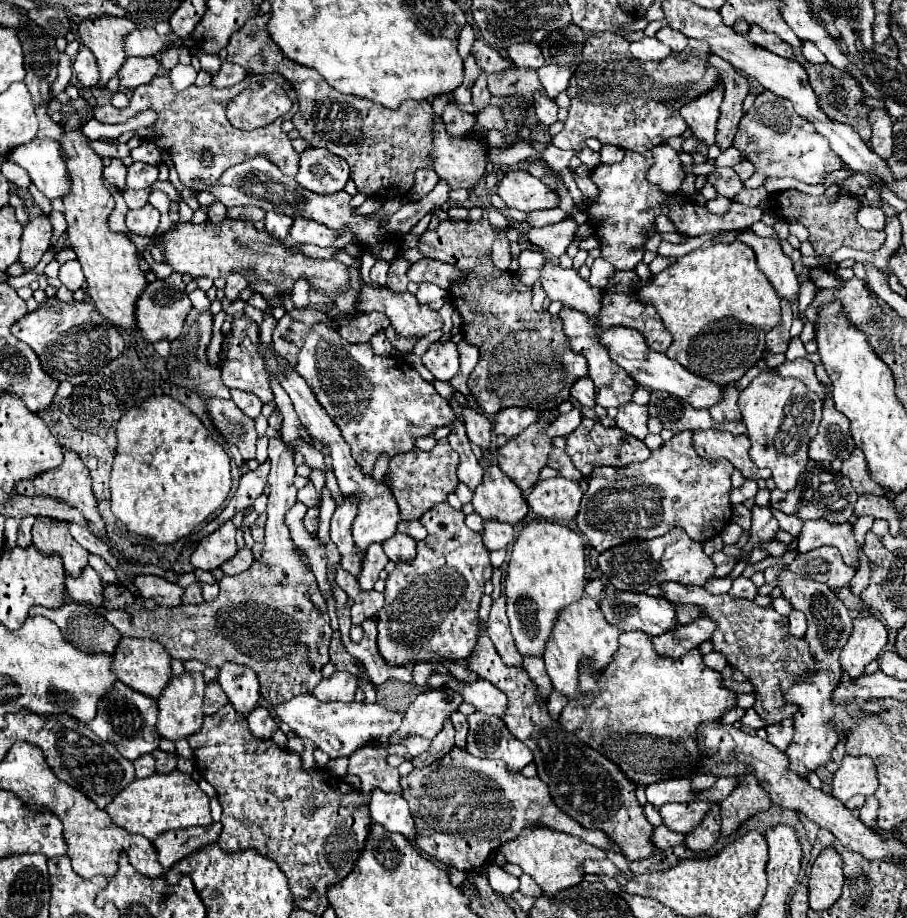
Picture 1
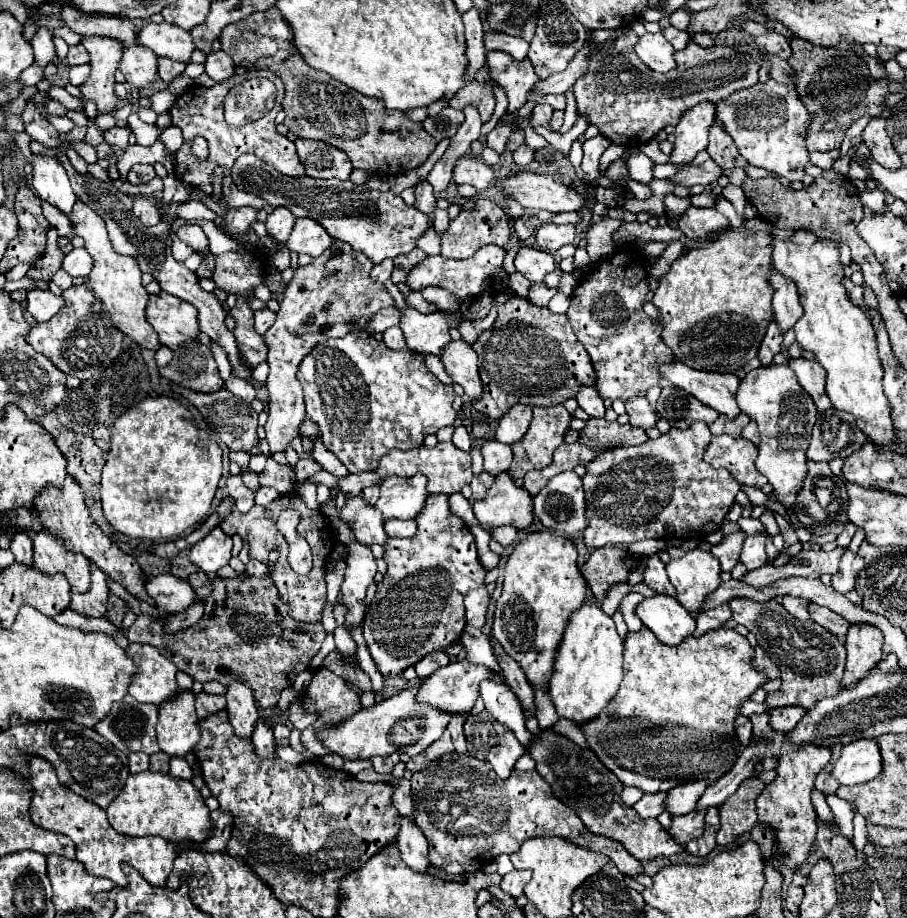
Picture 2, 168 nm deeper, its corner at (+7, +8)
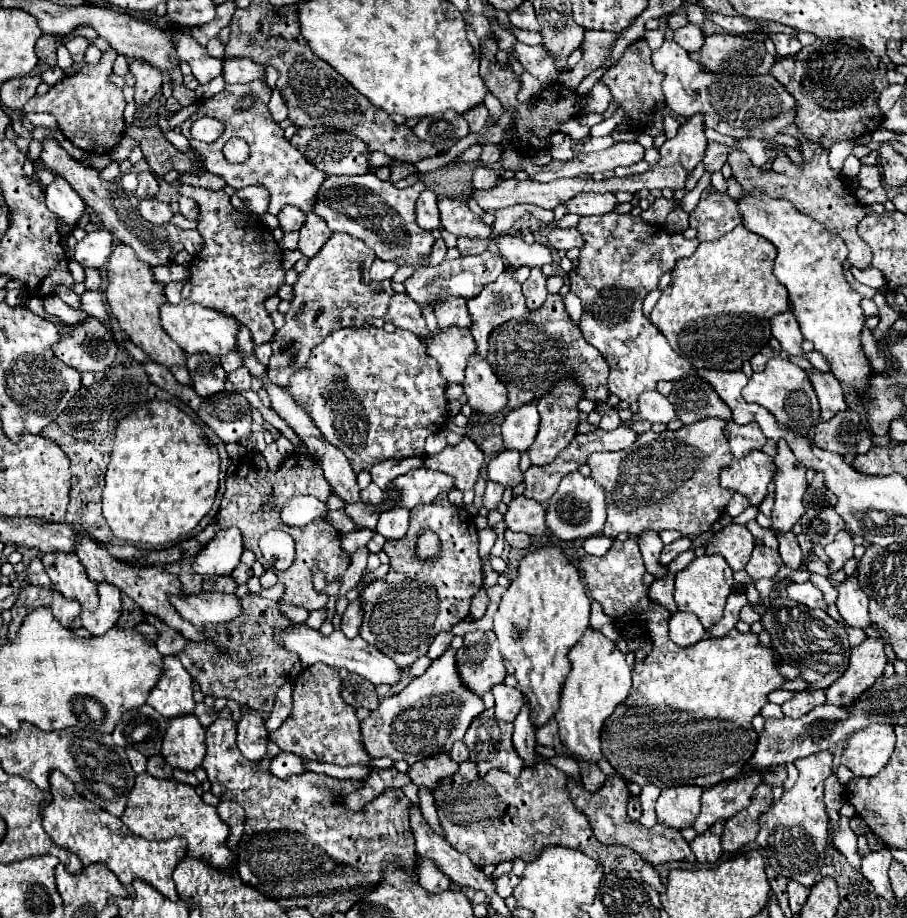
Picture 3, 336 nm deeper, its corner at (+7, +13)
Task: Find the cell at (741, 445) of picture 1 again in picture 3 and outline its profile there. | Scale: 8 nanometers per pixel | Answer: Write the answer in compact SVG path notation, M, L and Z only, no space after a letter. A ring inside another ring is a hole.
M752 450L742 458L734 458L730 466L720 470L720 484L724 488L746 494L750 498L750 504L758 506L768 494L772 472L772 458L760 450Z

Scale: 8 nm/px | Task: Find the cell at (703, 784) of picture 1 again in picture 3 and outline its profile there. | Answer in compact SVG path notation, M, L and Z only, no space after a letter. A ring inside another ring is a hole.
M672 786L664 788L656 800L658 822L668 824L676 830L692 826L694 818L700 812L702 788L698 786Z

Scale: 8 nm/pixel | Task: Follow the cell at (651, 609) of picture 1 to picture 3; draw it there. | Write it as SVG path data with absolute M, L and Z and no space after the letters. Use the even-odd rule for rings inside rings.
M676 610L670 614L670 640L682 648L704 640L704 626L692 612Z

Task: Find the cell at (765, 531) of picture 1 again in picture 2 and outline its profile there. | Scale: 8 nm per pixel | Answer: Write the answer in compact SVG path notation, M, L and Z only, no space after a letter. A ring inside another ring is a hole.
M764 535L746 537L740 561L744 563L744 567L748 571L754 571L754 569L760 569L760 567L768 565L768 555L766 555L764 547L766 547L766 537Z

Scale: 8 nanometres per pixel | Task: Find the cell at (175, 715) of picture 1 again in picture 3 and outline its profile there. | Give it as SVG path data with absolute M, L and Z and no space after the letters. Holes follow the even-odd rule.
M194 714L168 718L168 728L162 740L160 754L172 768L194 770L202 764L206 754L204 726Z

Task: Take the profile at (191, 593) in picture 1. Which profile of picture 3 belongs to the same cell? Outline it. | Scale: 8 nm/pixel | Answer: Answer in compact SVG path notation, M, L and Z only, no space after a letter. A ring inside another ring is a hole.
M210 576L204 580L202 590L210 590L210 592L226 592L232 594L236 590L236 582L230 576Z

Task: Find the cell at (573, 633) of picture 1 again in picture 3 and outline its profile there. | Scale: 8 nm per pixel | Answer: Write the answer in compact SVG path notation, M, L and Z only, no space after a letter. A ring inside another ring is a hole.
M592 626L586 628L582 638L570 650L568 658L572 670L562 686L560 708L554 716L560 726L560 740L570 748L570 752L576 752L590 762L598 762L602 756L600 728L604 720L614 712L614 708L630 694L630 666L618 646Z

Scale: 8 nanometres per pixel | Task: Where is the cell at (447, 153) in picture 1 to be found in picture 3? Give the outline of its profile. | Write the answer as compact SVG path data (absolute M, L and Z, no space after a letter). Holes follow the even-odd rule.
M478 164L476 170L472 172L472 186L476 190L488 190L494 188L494 184L498 182L498 172L486 164Z

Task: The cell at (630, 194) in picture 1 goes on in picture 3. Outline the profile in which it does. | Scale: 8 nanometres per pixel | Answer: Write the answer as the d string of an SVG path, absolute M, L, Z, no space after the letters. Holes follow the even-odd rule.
M706 188L694 212L690 214L690 228L698 232L700 242L718 240L726 232L742 224L738 204L728 194L718 194L714 188Z

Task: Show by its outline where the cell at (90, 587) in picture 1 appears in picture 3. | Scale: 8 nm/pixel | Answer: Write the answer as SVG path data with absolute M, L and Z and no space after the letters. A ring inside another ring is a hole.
M100 582L98 596L100 596L100 604L96 610L82 610L80 612L82 626L94 636L106 634L118 622L118 618L122 614L118 588L114 588L108 582Z

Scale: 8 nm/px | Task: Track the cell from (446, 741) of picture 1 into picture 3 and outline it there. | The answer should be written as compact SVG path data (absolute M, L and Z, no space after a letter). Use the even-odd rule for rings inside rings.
M448 752L418 760L408 768L410 780L416 786L426 786L426 788L434 788L438 784L438 780L452 776L454 772L458 772L458 764L452 760L452 756Z

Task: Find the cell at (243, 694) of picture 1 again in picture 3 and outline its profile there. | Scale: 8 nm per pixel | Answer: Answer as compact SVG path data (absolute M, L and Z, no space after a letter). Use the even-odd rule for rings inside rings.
M244 710L240 722L236 724L236 742L244 758L248 760L262 760L266 756L266 742L268 732L264 728L264 722L258 712Z

